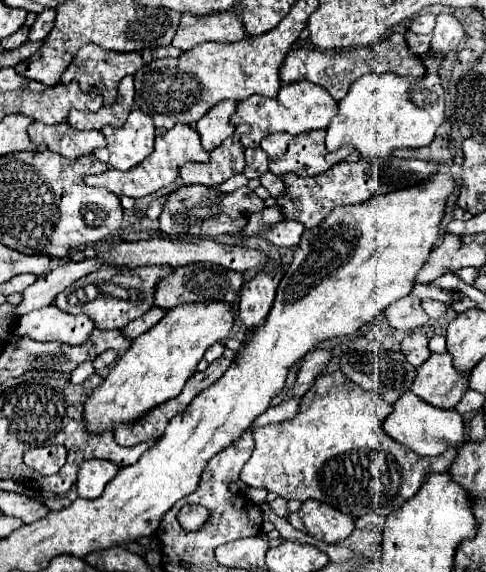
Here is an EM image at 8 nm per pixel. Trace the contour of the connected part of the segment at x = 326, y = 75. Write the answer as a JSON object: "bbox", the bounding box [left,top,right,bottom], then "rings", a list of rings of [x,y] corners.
{"bbox":[280,33,424,101],"rings":[[[394,33],[388,39],[378,41],[374,45],[366,45],[362,49],[350,49],[344,53],[334,53],[334,51],[328,53],[328,51],[318,51],[318,49],[314,49],[314,51],[312,49],[290,51],[280,67],[280,81],[282,83],[304,81],[304,79],[312,81],[312,83],[328,89],[328,93],[336,101],[340,101],[348,93],[348,87],[364,73],[386,73],[386,71],[392,71],[398,75],[410,75],[410,77],[424,75],[422,59],[408,51],[408,45],[400,33]]]}

